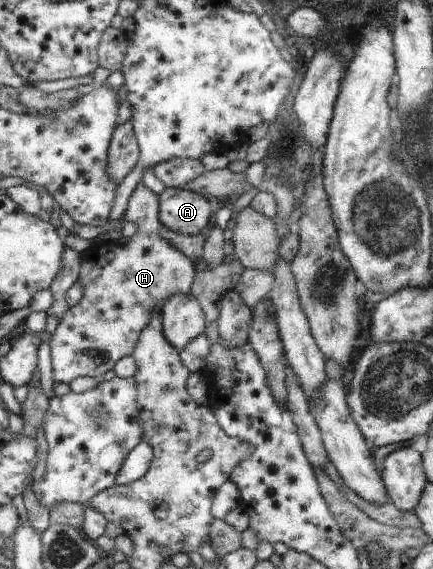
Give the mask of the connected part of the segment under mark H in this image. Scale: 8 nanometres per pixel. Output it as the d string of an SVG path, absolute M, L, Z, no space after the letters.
M142 182L130 199L130 206L126 213L126 221L137 223L139 233L132 237L129 243L111 241L92 244L90 248L83 251L80 279L84 296L76 306L65 313L63 321L59 323L50 341L55 384L71 385L75 379L83 375L99 377L109 373L111 369L115 370L122 359L133 356L138 350L143 331L151 323L157 307L165 307L167 299L175 295L193 293L198 268L188 255L165 239L161 229L164 225L160 216L161 205L160 195L151 191Z

